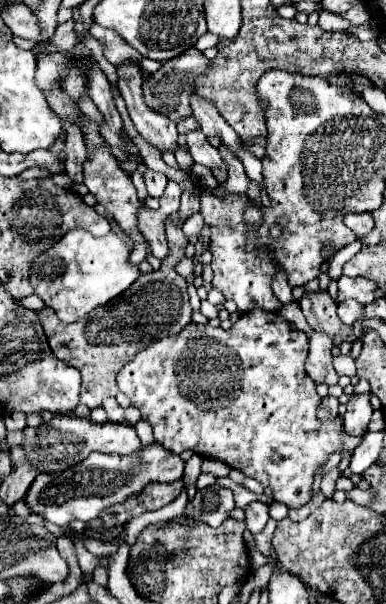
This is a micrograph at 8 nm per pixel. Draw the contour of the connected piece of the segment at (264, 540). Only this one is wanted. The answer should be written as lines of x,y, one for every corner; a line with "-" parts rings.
270,518
266,526
264,527
264,530
261,533
255,534
253,536
257,545
257,549
261,553
263,553
266,556
266,558
268,558
268,564
270,564
270,566
274,568
274,572
276,572
276,570
280,568
280,564
278,564
278,562
272,562
272,558
270,557
268,548
271,547
271,540
272,540
276,525
277,525
277,522
272,518

